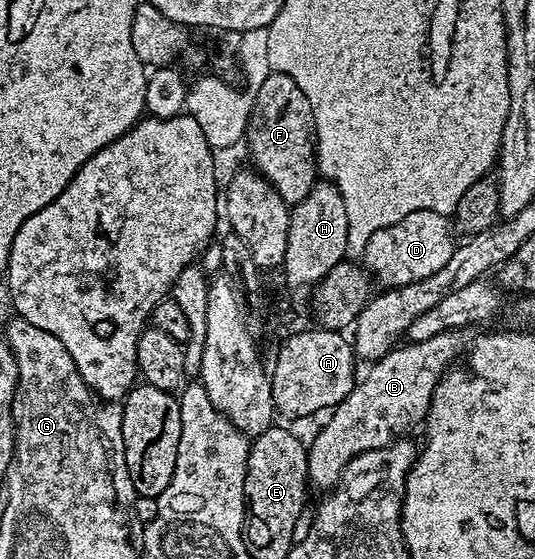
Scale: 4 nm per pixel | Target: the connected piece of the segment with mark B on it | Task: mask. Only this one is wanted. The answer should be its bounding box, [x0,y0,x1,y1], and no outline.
[306,330,463,492]

